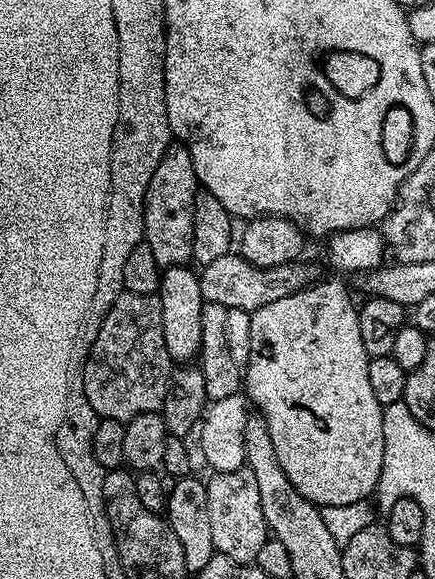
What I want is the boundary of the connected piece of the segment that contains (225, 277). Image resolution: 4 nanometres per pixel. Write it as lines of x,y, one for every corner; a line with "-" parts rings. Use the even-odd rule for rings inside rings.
230,252
219,256
219,260
211,260
211,264
200,267
201,291
206,302
223,304
230,312
252,312
263,308
263,304
283,300
283,296
310,289
318,281
319,274
311,263
305,261
287,262
278,266
256,266
241,257
240,253

